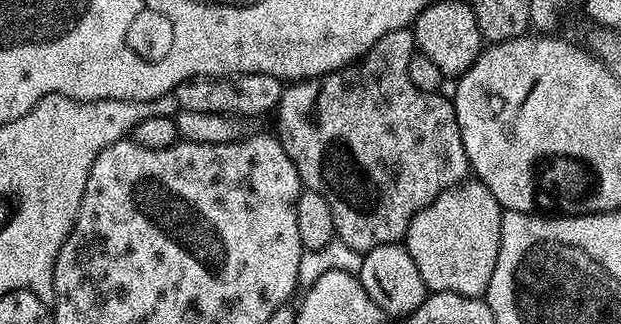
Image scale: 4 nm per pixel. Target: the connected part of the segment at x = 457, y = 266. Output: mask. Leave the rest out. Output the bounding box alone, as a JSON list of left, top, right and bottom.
[403,181,503,297]

